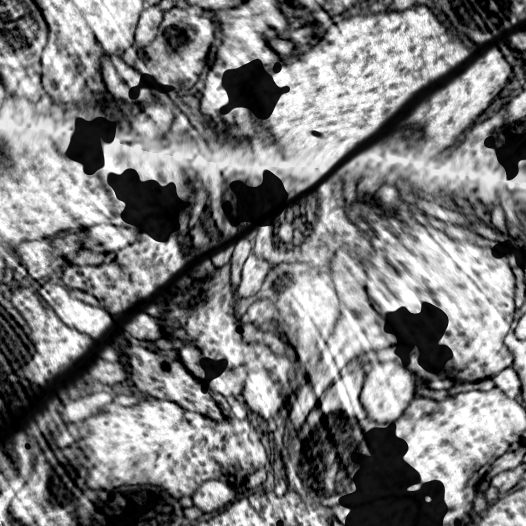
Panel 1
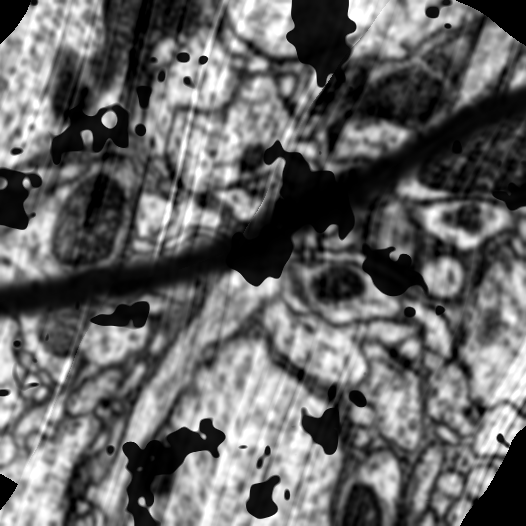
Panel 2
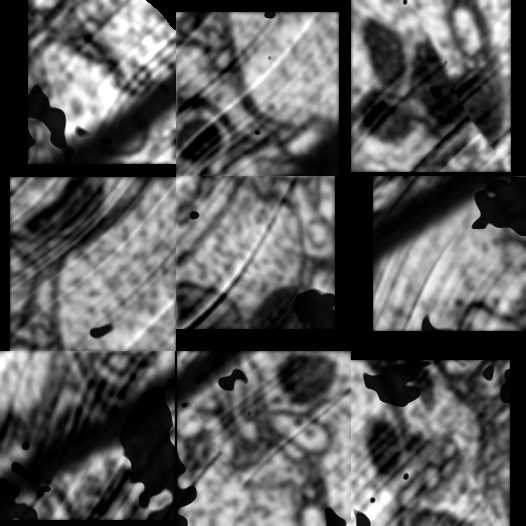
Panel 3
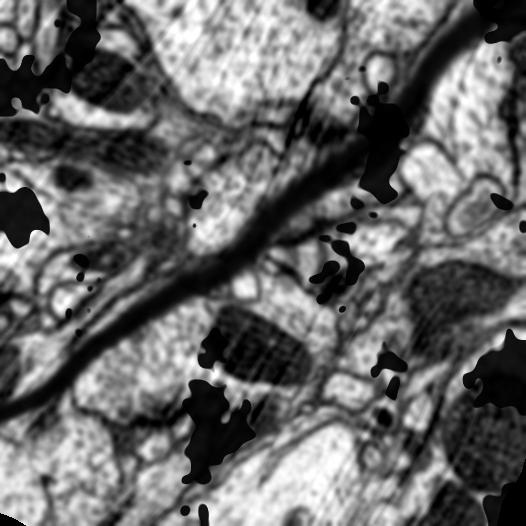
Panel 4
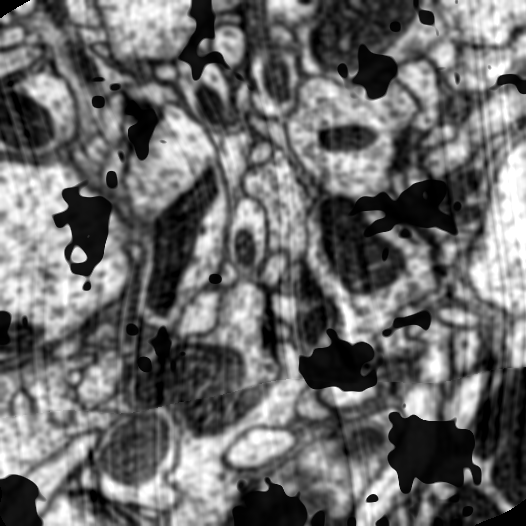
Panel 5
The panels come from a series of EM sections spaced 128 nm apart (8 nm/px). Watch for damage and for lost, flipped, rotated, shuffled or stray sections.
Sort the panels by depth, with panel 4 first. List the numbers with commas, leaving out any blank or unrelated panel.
4, 5, 2, 1, 3

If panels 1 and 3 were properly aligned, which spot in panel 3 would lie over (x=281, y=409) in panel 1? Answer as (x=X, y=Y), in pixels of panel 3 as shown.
(x=239, y=421)

